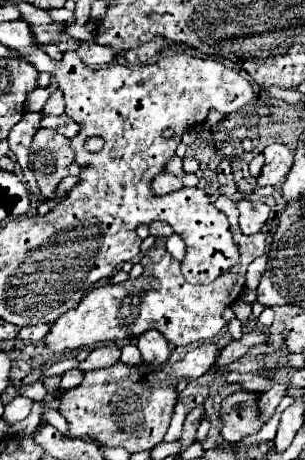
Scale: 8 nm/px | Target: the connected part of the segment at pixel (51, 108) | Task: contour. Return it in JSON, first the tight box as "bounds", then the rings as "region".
{"bounds":[41,91,65,115],"region":[[[55,91],[55,93],[47,99],[47,103],[45,103],[45,107],[41,109],[41,113],[43,113],[43,115],[61,115],[61,113],[65,113],[63,93]]]}

